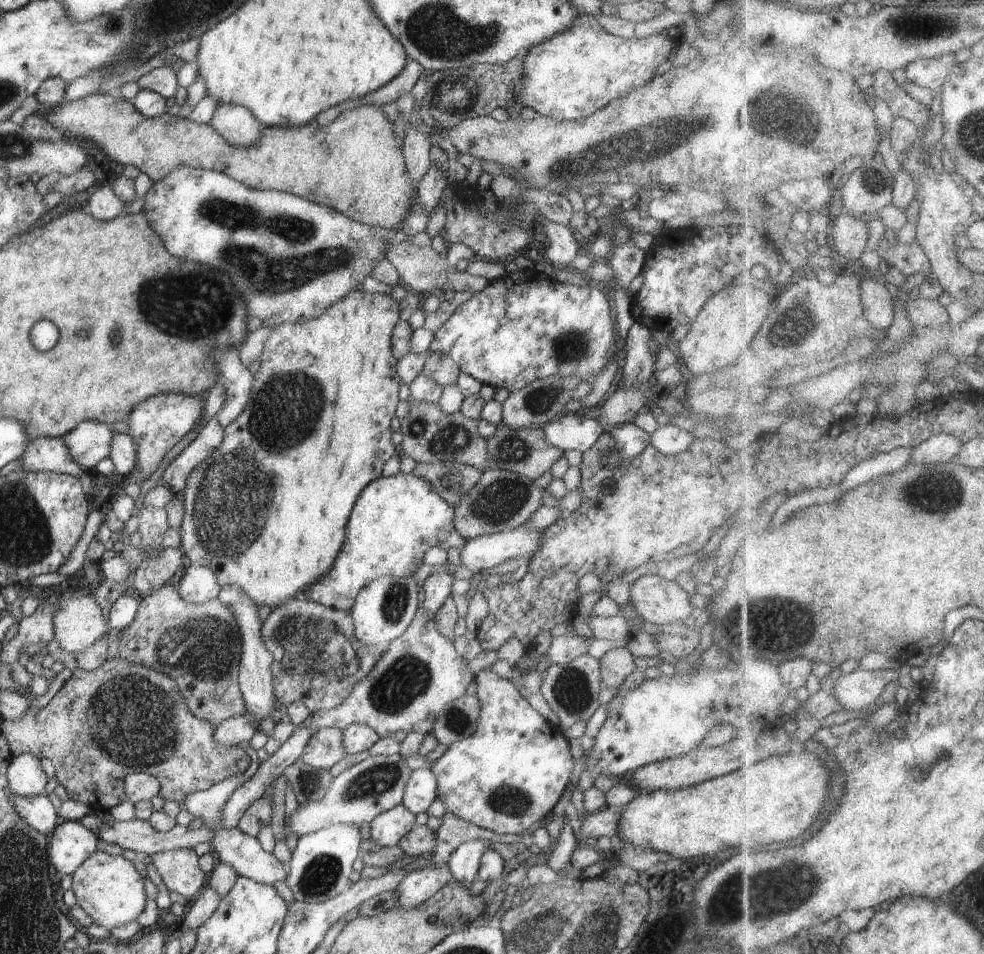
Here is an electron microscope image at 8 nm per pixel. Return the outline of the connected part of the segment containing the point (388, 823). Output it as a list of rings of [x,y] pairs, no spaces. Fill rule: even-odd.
[[[400,804],[370,823],[370,837],[379,846],[395,846],[416,827],[416,818],[416,815]]]

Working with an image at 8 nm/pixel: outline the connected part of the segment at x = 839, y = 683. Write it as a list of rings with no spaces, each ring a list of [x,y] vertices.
[[[859,668],[854,673],[844,674],[835,681],[834,694],[845,709],[868,709],[868,706],[879,703],[886,686],[897,678],[898,672],[868,671]]]

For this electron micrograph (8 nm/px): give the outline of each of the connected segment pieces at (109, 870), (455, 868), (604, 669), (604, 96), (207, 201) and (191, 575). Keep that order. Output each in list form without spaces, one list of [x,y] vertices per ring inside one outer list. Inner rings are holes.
[[[97,851],[90,856],[72,876],[72,890],[77,904],[86,911],[92,921],[110,931],[122,925],[133,923],[145,910],[146,897],[144,878],[123,856],[114,856]]]
[[[473,839],[460,844],[448,860],[453,881],[471,886],[477,879],[482,856],[486,849],[481,839]]]
[[[624,648],[608,650],[599,660],[601,665],[601,690],[615,688],[624,682],[625,678],[636,668],[634,656]]]
[[[582,13],[574,18],[571,28],[552,36],[548,41],[534,44],[527,51],[523,61],[525,72],[515,89],[515,99],[520,106],[533,108],[540,115],[558,121],[576,121],[595,114],[635,89],[646,87],[657,75],[658,67],[671,58],[674,46],[673,33],[624,39],[605,32],[594,15]]]
[[[187,167],[178,168],[163,180],[154,182],[145,196],[142,211],[163,239],[167,252],[229,275],[247,303],[248,317],[261,318],[263,327],[306,323],[318,317],[355,287],[362,286],[366,276],[371,276],[371,264],[385,258],[390,239],[397,243],[408,241],[410,236],[425,231],[430,223],[430,216],[417,196],[411,214],[398,229],[382,229],[349,220],[333,209],[295,195],[250,189],[220,172]]]
[[[203,564],[191,565],[180,580],[180,597],[189,603],[217,599],[221,587],[214,572]]]

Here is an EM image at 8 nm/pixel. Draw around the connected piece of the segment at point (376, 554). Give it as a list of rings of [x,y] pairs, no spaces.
[[[410,473],[379,477],[362,490],[347,521],[346,543],[330,571],[312,584],[304,598],[348,611],[359,591],[382,576],[412,577],[423,564],[426,552],[436,546],[445,551],[462,548],[467,539],[454,527],[455,506],[443,500],[422,478]]]

